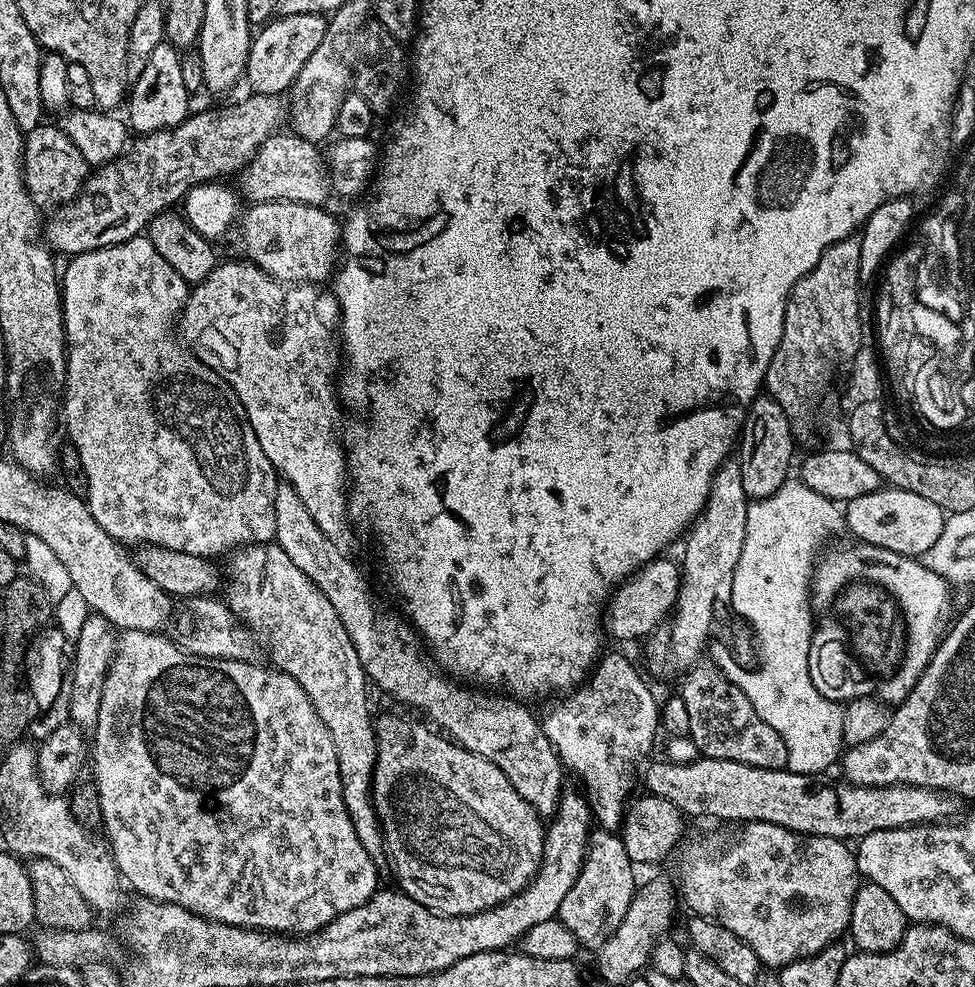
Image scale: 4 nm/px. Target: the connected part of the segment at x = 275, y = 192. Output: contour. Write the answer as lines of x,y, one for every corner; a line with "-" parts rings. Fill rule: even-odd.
293,132
272,135
240,170
238,190
241,197
252,204
294,201
323,207
329,194
332,194
332,183
323,153
317,148
313,141
302,139

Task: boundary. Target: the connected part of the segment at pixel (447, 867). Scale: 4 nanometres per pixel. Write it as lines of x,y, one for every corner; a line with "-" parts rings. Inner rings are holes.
384,716
381,720
375,721
376,768
372,771
372,804
376,807
380,831
384,834
387,859
392,859
392,868
396,871
397,882
400,883
397,884
399,891
405,892
410,898
414,898
414,902
426,906
432,912
437,912
439,916
469,916
498,906
511,896
517,896
531,880
536,878
536,871
544,861
546,828
544,824
540,825
541,815
522,798
522,794
518,794
518,790
511,785
510,779
506,778
506,774
498,766
445,738
439,731
428,728
423,728
420,724
411,724
400,716

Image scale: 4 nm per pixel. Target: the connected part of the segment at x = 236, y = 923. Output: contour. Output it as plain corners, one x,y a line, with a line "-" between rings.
138,630
121,631
116,646
116,656
108,668
108,673
102,686
102,706
98,706
98,722
90,736
90,768
96,771
94,787
96,797
100,800
99,819
101,821
104,820
105,833
103,832
103,835
106,837
112,861
116,863
116,868
121,874
123,883
127,887
129,884
136,891
136,894
139,894
143,899
157,900
160,904
177,904
193,912
195,916
200,916
213,924
229,924
234,928
251,928
273,934
306,936
319,932
320,929
325,928
330,922
334,922
334,918
346,914
348,910
354,910
358,906
362,906
377,892
377,861
366,850
366,846
362,846
362,842
358,842
358,834
354,830
354,822
350,822
350,814
346,810
346,802
342,798
342,778
338,770
338,754
334,746
334,738
330,738
330,730
326,730
326,722
322,722
322,718
318,718
318,710
314,710
310,698
306,698
306,690
302,690
302,686
298,686
298,682
294,682
294,678
290,678
286,673
277,670
275,667
267,666
268,668
263,668
262,665
256,663
246,660
219,660
218,658
195,656
193,652
188,651
187,647
180,645
179,648
178,645
171,644
164,637
164,634
139,632

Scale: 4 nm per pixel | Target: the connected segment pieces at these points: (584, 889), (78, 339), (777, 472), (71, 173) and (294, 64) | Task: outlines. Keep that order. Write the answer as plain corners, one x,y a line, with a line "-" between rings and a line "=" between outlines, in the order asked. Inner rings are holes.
596,830
588,837
588,848
584,852
584,865
566,898
562,898
558,918
566,929
573,932
580,946
598,950
616,935
626,910
638,887
632,859
626,854
623,839
612,830
=
142,234
119,243
118,246
104,247
102,250
71,257
67,263
68,269
65,272
63,269
62,272
64,343
68,361
68,375
64,377
62,393
62,424
63,427
64,424
68,427
68,436
80,455
80,464
88,479
86,503
90,514
94,514
94,522
98,522
98,526
102,526
106,534
125,545
157,544
159,548
205,558
217,558
223,552
228,554
241,546
269,543
275,534
274,500
278,473
270,458
262,454
262,446
258,446
254,426
250,426
246,410
232,387
217,372
210,370
210,366
203,364
191,348
180,342
172,348
171,340
177,339
180,311
188,300
190,285
181,278
178,270
174,270
174,266
170,266
170,262
166,262
166,258
162,258
151,240
=
757,395
748,409
748,417
744,419
738,437
742,490
746,490
749,501
761,500
774,494
790,479
791,472
788,471
794,468
792,451
796,448
795,442
794,429
786,410
782,410
782,406
772,396
=
51,122
40,124
26,133
24,138
24,181
30,198
41,210
55,210
68,204
84,191
84,183
90,175
86,158
78,151
78,146
70,142
63,127
56,128
=
321,14
277,15
253,35
248,51
248,61
244,67
243,79
248,80
249,89
258,94
287,93
298,78
298,70
306,66
306,58
318,50
318,42
328,29
328,20

